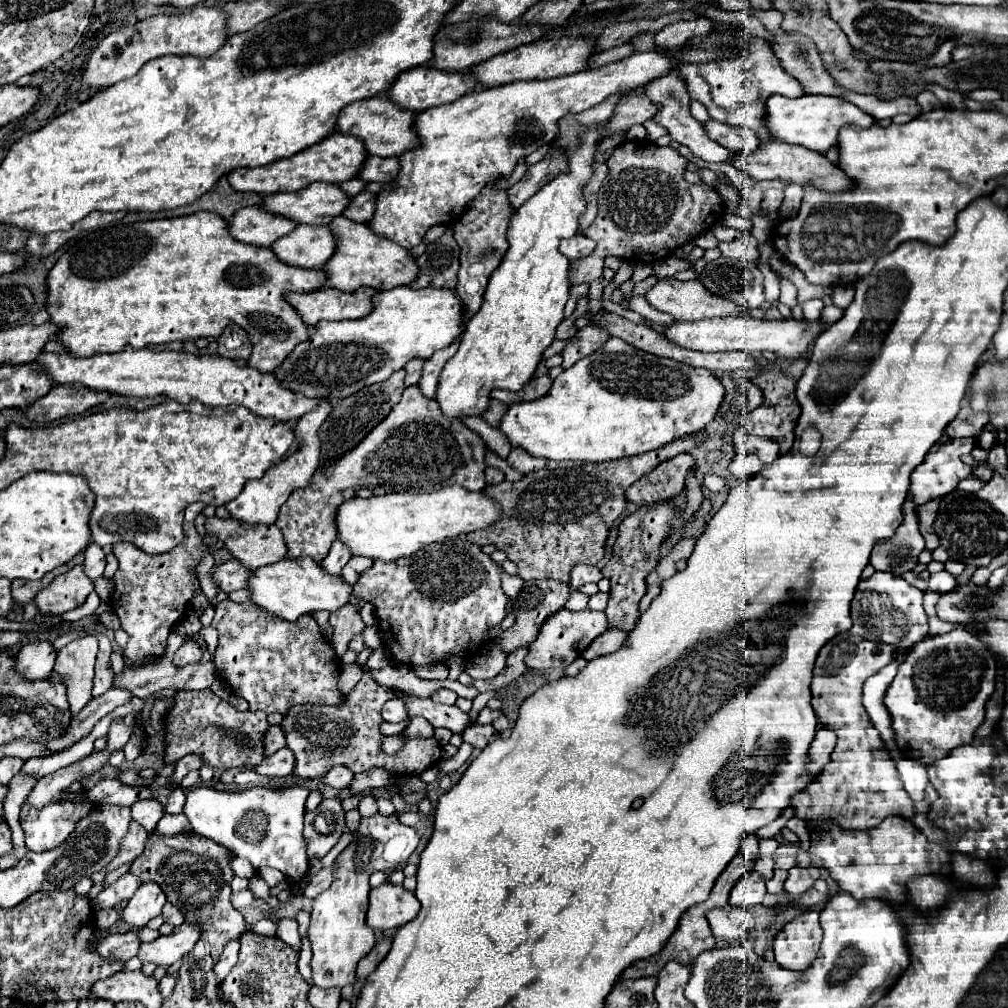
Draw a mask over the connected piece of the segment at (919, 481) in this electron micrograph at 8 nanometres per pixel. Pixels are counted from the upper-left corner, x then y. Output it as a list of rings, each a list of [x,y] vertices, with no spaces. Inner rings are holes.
[[[949,439],[945,443],[941,443],[937,447],[937,451],[931,451],[925,455],[925,461],[921,465],[917,465],[911,473],[911,501],[915,505],[925,505],[929,501],[935,501],[947,493],[951,493],[957,485],[959,479],[969,477],[971,469],[973,469],[973,461],[965,463],[965,453],[973,451],[973,439]],[[961,455],[963,455],[963,463],[961,463]]]

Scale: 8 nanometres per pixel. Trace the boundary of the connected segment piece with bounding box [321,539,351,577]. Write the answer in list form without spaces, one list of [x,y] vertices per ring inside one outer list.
[[[337,539],[337,541],[333,541],[329,555],[321,561],[321,567],[323,567],[327,573],[339,577],[339,575],[341,575],[341,569],[345,567],[345,563],[347,563],[349,559],[351,559],[349,549],[345,549],[345,545],[341,545],[341,541]]]

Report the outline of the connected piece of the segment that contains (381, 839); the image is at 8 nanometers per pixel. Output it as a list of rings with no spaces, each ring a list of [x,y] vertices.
[[[381,815],[363,817],[359,827],[353,831],[351,843],[335,859],[335,877],[327,891],[323,891],[313,901],[309,939],[313,945],[311,959],[311,977],[317,987],[345,987],[355,983],[355,965],[365,957],[373,945],[373,929],[365,927],[365,913],[369,905],[369,877],[375,871],[399,869],[411,857],[411,853],[421,843],[421,835],[415,827],[407,827],[399,821],[399,815]]]

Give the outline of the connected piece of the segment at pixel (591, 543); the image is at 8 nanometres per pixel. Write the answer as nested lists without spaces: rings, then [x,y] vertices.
[[[683,437],[679,441],[673,441],[657,451],[649,451],[645,455],[637,457],[625,457],[617,461],[607,461],[607,463],[583,463],[573,469],[541,469],[537,473],[525,475],[521,481],[503,481],[499,485],[487,485],[483,489],[485,497],[495,501],[501,507],[501,517],[499,521],[491,523],[485,529],[467,533],[465,539],[477,543],[479,547],[493,543],[497,549],[503,549],[509,555],[509,561],[519,565],[519,577],[525,581],[531,579],[559,579],[559,581],[569,581],[569,571],[573,565],[585,563],[585,565],[597,565],[603,559],[603,547],[605,539],[609,535],[609,529],[613,521],[623,513],[625,509],[625,489],[641,479],[645,473],[649,473],[655,465],[661,461],[667,461],[679,453],[687,453],[697,439],[693,437]]]

